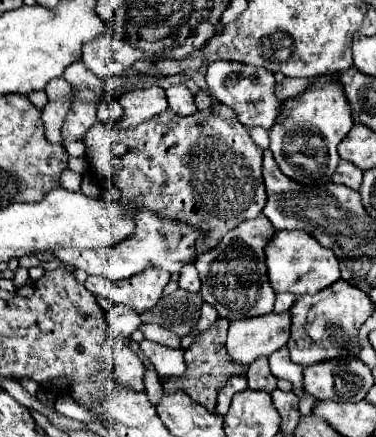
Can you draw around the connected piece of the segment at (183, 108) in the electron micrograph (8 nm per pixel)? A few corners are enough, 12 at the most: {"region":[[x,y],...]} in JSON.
{"region":[[185,85],[167,89],[167,101],[177,115],[197,111],[193,93]]}

